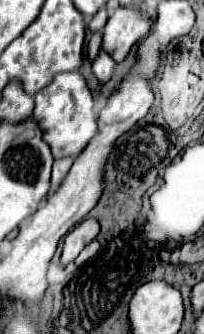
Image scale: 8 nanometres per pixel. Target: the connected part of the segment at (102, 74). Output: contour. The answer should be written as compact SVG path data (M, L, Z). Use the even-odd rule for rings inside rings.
M100 48L98 56L96 56L94 62L92 62L92 70L94 70L94 74L98 76L98 80L100 80L100 82L108 82L110 76L112 76L114 66L116 66L116 62L112 62L112 58L108 56L108 52Z

